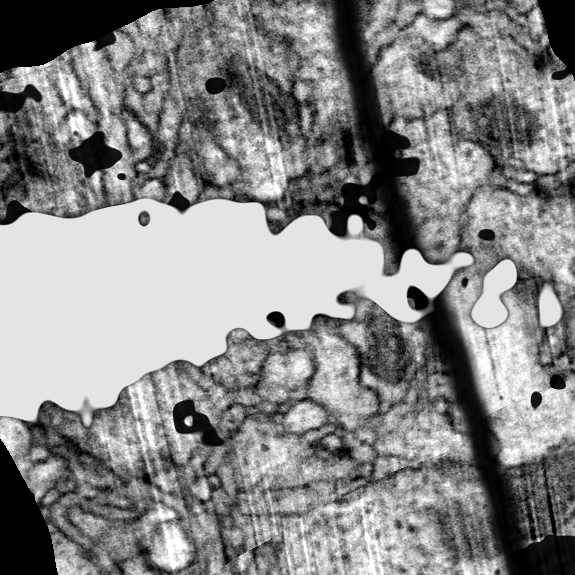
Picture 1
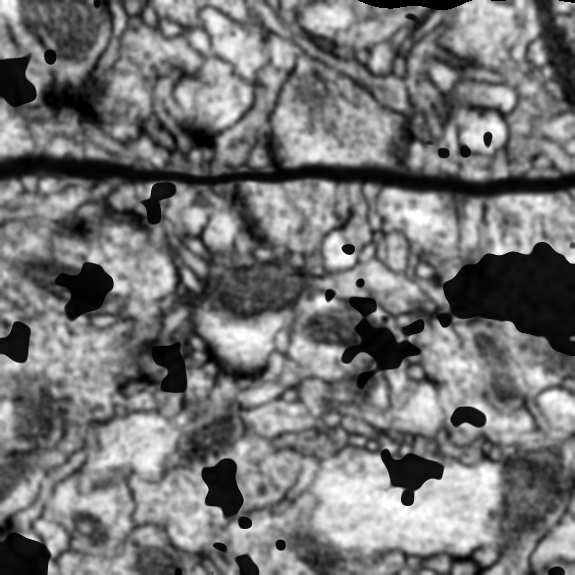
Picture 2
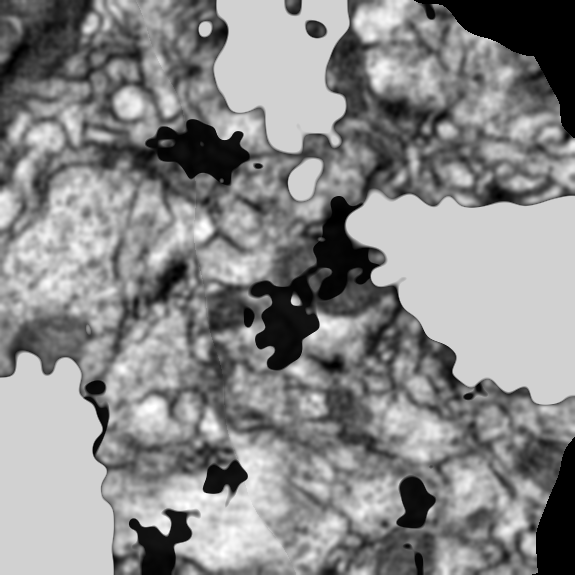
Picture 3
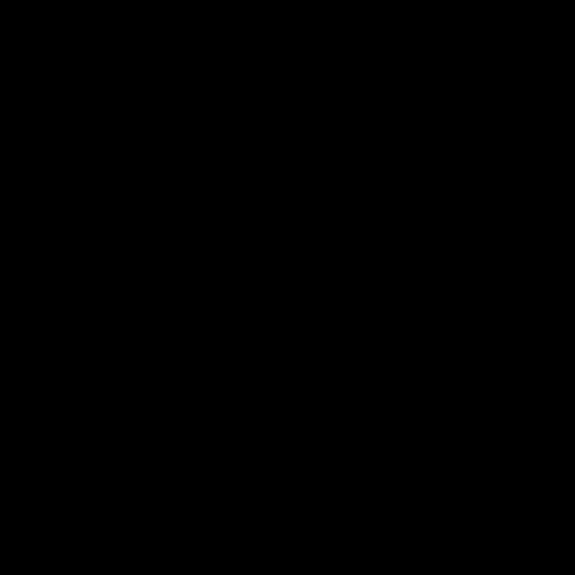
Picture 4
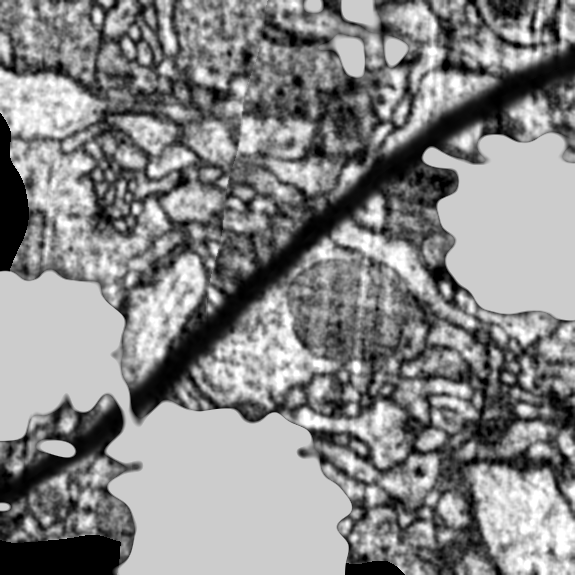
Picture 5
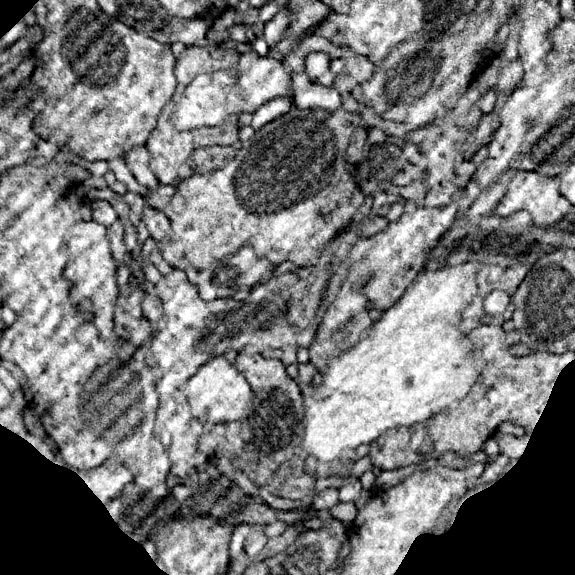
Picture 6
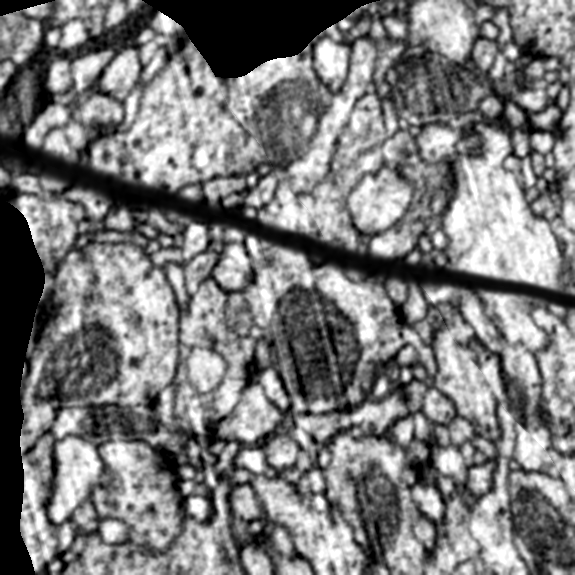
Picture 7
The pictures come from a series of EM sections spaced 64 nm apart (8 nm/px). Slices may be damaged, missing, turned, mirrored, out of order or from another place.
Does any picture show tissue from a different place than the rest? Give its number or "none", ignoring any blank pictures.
5

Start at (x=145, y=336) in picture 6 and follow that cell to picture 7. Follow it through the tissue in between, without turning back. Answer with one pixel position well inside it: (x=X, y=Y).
(x=217, y=189)

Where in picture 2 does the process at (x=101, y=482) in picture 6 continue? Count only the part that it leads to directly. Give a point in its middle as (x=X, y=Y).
(x=555, y=413)

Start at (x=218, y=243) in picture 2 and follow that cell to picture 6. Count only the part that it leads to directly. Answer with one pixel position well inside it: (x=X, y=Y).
(x=211, y=99)

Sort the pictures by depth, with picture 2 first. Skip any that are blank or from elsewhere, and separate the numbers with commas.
2, 1, 3, 7, 6

